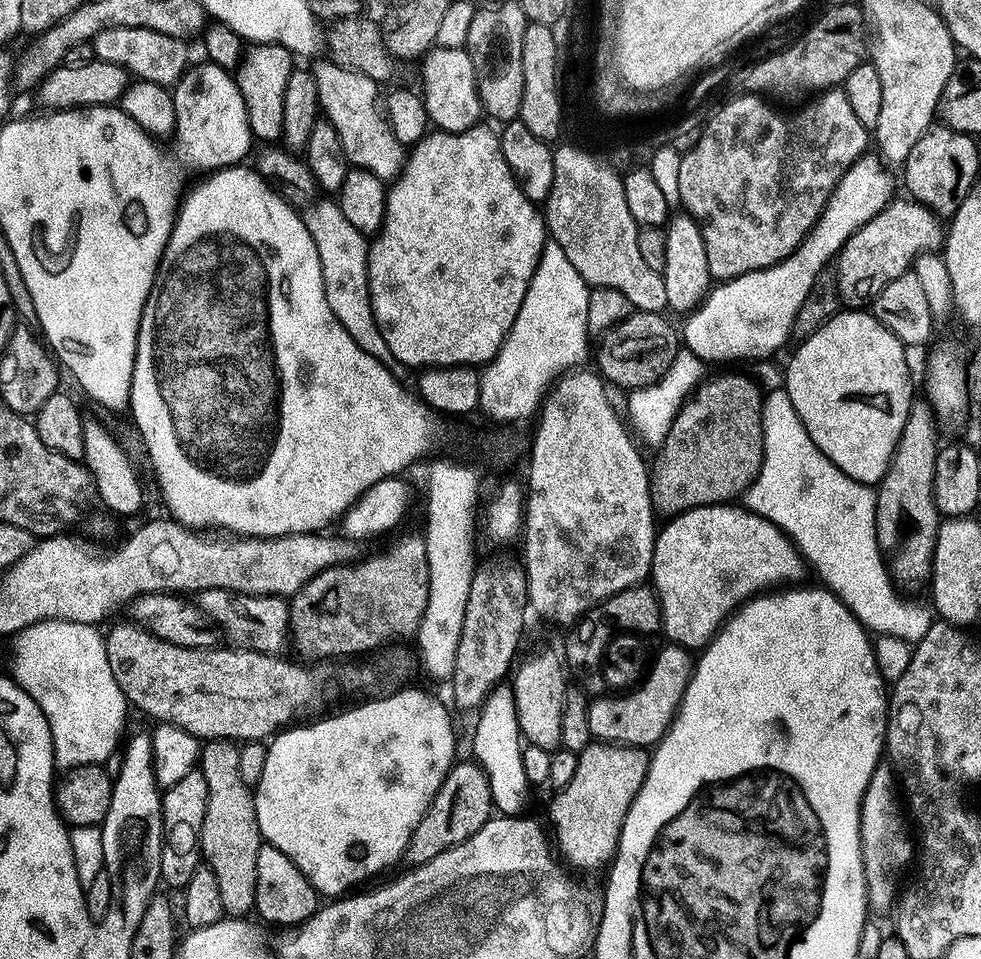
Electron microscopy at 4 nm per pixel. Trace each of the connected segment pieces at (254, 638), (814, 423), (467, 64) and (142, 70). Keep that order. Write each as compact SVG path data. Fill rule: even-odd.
M215 588L195 593L194 603L210 617L221 633L229 636L237 648L247 648L249 652L283 653L290 640L289 601L282 596L251 596L241 592L231 592Z
M841 310L810 336L803 337L800 349L784 372L782 387L787 392L806 434L850 478L859 484L879 485L890 466L898 438L912 409L912 376L908 373L906 346L889 328L882 326L868 310Z
M436 46L423 57L422 63L420 80L424 83L422 95L429 121L442 132L465 132L477 127L482 120L482 109L474 66L467 51L464 48Z
M111 28L102 30L92 39L90 48L95 59L116 64L136 80L148 80L151 84L175 85L189 67L189 45L183 40L175 40L166 34L158 34L145 28Z

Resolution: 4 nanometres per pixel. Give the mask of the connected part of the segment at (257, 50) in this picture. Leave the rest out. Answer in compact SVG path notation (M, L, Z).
M252 44L245 51L234 79L246 106L248 125L260 142L276 142L282 137L282 98L286 94L286 78L294 70L293 53L280 44Z

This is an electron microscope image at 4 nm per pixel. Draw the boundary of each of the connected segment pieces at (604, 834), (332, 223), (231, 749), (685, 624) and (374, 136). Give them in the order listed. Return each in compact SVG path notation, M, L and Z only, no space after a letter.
M603 742L586 745L578 755L578 770L574 772L571 782L555 793L556 797L553 798L552 805L548 808L548 816L552 819L553 826L556 827L556 840L561 852L569 860L570 867L600 868L604 863L605 867L615 857L616 845L620 842L620 831L624 825L624 819L644 784L650 756L642 748Z
M320 198L307 205L303 217L306 230L310 230L310 238L314 238L314 246L318 246L318 262L322 262L322 282L326 290L326 302L330 302L334 318L342 322L346 334L350 334L350 338L354 338L354 342L358 342L358 346L362 346L366 354L382 362L382 366L386 366L393 376L404 378L404 375L409 375L408 367L398 362L394 354L390 354L390 346L386 346L386 338L382 338L376 325L368 289L370 244L365 233L354 230L354 226L346 222L346 214L342 214L339 203L332 198Z
M209 740L203 745L198 756L198 771L206 778L208 797L206 798L206 818L202 822L200 851L206 866L214 870L218 878L218 890L222 893L222 906L232 918L244 918L256 907L256 883L258 882L258 850L262 843L258 818L256 817L256 797L253 789L242 780L242 766L238 760L239 747L231 740Z
M735 503L727 504L707 504L706 506L698 506L680 513L679 516L673 516L667 521L668 524L659 529L656 533L656 545L654 546L654 554L652 555L652 570L650 573L650 584L654 589L656 596L660 599L660 619L662 621L663 635L668 635L667 639L671 643L679 644L682 648L689 650L700 650L707 645L708 641L720 631L720 625L740 607L746 600L752 599L757 594L763 594L769 590L775 589L777 586L792 586L804 576L804 567L806 561L800 555L800 550L796 543L791 540L787 534L778 526L774 526L774 522L770 522L766 518L762 518L758 514L748 511L747 507L739 506L735 508Z
M331 62L320 64L314 68L320 111L338 130L338 138L342 138L344 156L349 165L366 170L385 182L395 181L404 171L406 159L405 145L399 144L388 125L388 116L384 113L381 85L375 80L366 78L364 74L351 72Z

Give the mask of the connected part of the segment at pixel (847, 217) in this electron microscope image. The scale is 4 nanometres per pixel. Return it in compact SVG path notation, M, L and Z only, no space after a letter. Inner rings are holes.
M865 154L857 158L832 191L819 223L794 254L773 268L747 272L717 283L699 308L687 313L684 328L682 324L683 347L705 362L760 360L774 355L787 342L788 335L793 335L798 310L812 293L814 282L827 269L824 267L839 257L845 242L855 232L892 203L892 176L887 170L879 155Z

